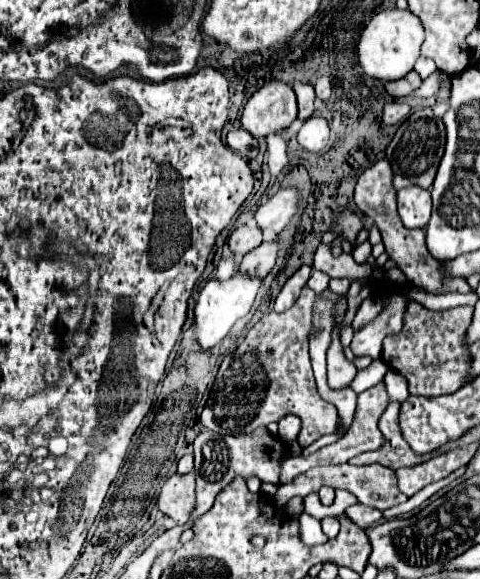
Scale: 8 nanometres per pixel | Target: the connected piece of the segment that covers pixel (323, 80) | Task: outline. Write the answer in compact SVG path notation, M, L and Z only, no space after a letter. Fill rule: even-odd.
M320 77L320 79L316 79L316 83L314 83L314 91L316 91L316 97L318 97L320 101L330 99L330 95L332 95L332 83L330 83L330 79L328 79L328 77Z

